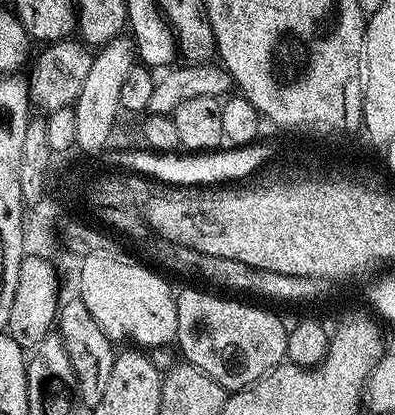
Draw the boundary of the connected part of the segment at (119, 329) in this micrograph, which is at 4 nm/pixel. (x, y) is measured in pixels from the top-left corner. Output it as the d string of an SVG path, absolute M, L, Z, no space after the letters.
M91 253L80 261L77 296L112 338L128 337L139 345L163 345L174 338L176 294L161 274L154 273L159 271L130 259L113 259L106 253Z

